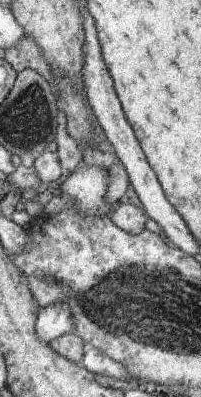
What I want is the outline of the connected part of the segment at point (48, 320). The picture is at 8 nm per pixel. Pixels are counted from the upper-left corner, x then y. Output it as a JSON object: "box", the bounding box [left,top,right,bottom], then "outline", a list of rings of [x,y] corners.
{"box":[35,302,76,343],"outline":[[[56,302],[56,304],[42,308],[38,313],[35,328],[38,338],[42,342],[48,343],[54,338],[72,332],[73,328],[76,328],[76,324],[74,324],[74,316],[70,312],[70,306],[64,302]]]}

